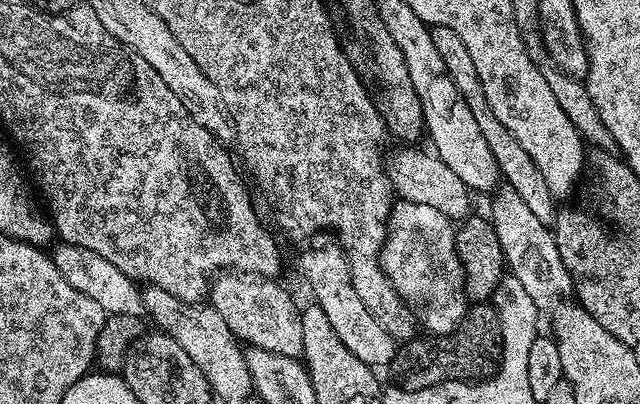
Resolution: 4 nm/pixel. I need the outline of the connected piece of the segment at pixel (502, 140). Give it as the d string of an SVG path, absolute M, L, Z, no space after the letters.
M433 25L430 28L432 42L436 42L436 50L440 50L440 58L444 58L444 66L448 66L448 74L454 80L454 85L468 102L468 107L472 110L473 117L476 118L477 125L480 126L480 132L484 140L488 142L488 149L501 172L501 177L508 183L508 186L520 194L525 205L536 214L540 222L553 225L556 215L556 198L548 190L548 182L544 182L544 174L532 162L528 150L516 142L516 138L500 122L500 118L492 115L492 106L488 106L488 98L484 98L484 86L480 86L480 78L476 74L476 66L472 62L472 54L468 54L468 46L460 40L460 34L456 30L448 30L448 26Z

